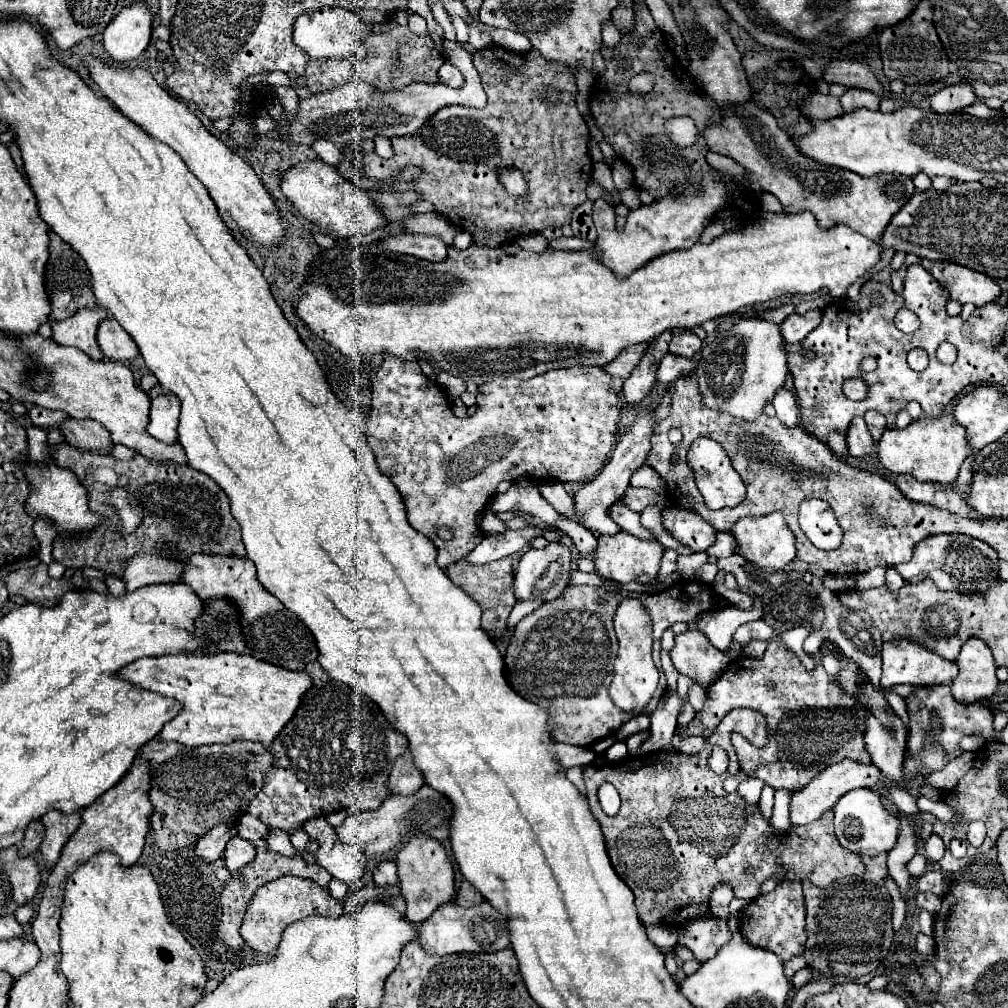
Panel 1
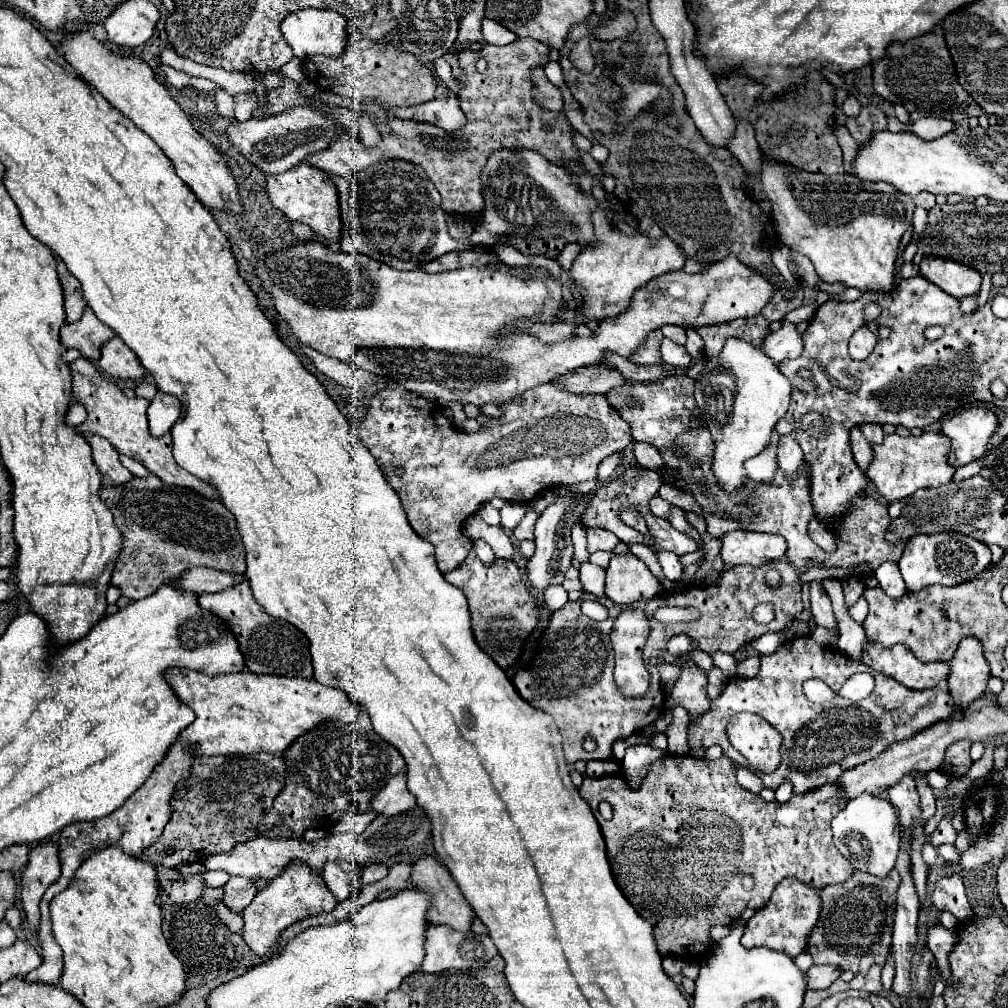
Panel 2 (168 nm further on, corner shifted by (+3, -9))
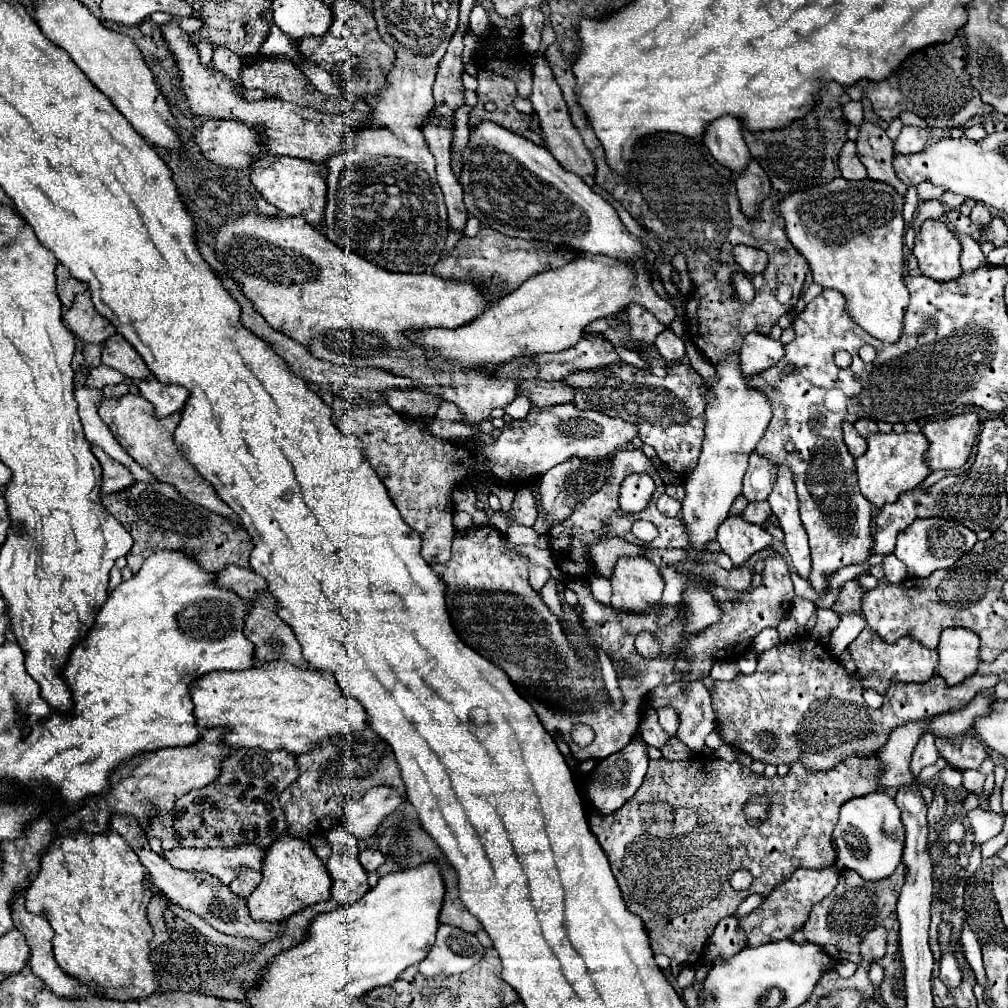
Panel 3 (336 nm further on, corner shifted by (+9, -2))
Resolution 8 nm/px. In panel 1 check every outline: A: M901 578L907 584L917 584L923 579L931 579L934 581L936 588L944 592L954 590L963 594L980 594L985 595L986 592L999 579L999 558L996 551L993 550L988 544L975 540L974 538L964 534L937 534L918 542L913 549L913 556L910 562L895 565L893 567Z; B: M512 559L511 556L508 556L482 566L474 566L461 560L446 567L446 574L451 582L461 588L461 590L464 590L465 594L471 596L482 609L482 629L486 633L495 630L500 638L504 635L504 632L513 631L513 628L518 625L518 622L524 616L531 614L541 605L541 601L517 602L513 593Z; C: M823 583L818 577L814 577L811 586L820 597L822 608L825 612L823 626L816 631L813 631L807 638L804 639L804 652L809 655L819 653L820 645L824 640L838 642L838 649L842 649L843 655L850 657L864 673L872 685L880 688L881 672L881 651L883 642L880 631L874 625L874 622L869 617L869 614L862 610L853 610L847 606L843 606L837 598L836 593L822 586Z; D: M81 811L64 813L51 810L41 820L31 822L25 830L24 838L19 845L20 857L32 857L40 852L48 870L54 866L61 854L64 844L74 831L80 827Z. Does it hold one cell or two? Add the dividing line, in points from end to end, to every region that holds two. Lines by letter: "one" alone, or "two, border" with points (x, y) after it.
A: one
B: two, border (517, 602), (507, 617), (504, 627), (505, 631)
C: one
D: two, border (41, 820), (44, 826), (44, 835), (39, 845), (39, 851)

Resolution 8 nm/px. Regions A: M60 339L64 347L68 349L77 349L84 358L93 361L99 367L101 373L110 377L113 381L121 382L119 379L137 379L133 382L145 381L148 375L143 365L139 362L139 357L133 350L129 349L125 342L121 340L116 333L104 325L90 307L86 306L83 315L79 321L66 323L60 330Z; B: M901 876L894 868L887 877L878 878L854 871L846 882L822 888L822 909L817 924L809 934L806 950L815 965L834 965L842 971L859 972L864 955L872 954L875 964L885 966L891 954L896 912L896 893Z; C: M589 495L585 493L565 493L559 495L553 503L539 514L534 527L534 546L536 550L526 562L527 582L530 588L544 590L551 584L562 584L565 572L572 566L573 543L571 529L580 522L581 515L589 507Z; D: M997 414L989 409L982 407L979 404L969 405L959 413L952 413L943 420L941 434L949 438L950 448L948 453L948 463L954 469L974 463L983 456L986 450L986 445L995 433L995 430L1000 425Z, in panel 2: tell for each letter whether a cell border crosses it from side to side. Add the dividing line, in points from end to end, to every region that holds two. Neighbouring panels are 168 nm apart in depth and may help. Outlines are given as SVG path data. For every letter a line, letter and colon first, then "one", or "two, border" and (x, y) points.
A: two, border (115, 336), (102, 346), (96, 364)
B: one
C: one
D: one

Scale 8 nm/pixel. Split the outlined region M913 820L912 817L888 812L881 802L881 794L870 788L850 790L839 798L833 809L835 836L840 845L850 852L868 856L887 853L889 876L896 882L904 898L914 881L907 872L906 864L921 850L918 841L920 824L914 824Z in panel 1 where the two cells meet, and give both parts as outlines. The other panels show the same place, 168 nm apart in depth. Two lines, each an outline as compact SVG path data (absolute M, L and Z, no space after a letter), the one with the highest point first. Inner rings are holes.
M856 788L841 796L834 805L833 822L840 845L857 854L887 853L896 846L899 837L899 815L888 812L881 802L881 794L870 788Z
M899 815L899 820L899 837L896 846L887 852L887 868L889 876L900 889L900 895L906 898L914 881L907 872L906 864L921 850L918 841L920 824L914 824L914 818L903 815Z

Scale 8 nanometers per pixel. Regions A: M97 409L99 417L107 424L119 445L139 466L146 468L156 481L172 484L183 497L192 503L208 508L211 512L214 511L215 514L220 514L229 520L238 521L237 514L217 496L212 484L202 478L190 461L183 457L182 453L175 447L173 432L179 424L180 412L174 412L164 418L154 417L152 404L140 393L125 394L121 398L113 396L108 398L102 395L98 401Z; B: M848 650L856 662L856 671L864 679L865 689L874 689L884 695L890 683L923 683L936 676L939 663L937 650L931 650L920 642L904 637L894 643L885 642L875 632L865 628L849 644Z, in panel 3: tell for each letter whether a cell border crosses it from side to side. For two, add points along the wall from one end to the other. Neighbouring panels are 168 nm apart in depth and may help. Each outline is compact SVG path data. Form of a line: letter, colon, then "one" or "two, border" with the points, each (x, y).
A: one
B: one

